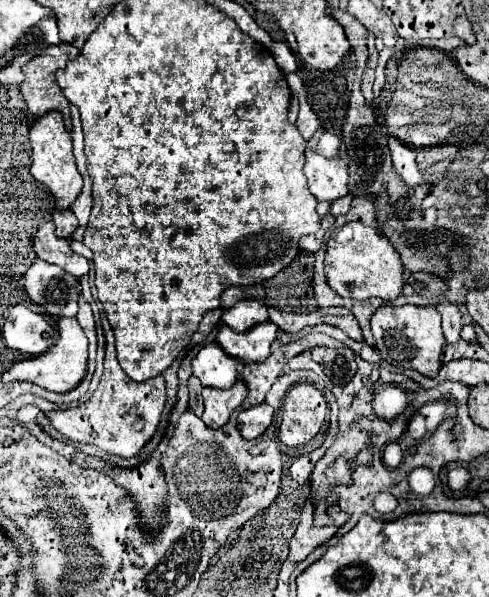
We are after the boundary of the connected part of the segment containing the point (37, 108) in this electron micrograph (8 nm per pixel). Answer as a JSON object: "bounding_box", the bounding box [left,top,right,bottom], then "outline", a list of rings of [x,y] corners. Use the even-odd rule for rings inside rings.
{"bounding_box":[21,43,79,131],"outline":[[[61,43],[61,45],[55,45],[55,47],[47,47],[43,49],[43,53],[35,59],[31,59],[29,63],[23,65],[23,73],[25,73],[25,81],[21,85],[21,93],[27,101],[27,107],[29,107],[29,113],[33,117],[41,117],[45,115],[47,111],[61,111],[63,113],[63,119],[65,119],[65,127],[67,131],[73,129],[71,125],[71,113],[69,113],[69,101],[65,99],[65,95],[61,93],[61,87],[57,85],[55,81],[55,71],[65,65],[67,61],[75,59],[79,55],[79,49],[77,47],[69,47],[67,43]]]}

